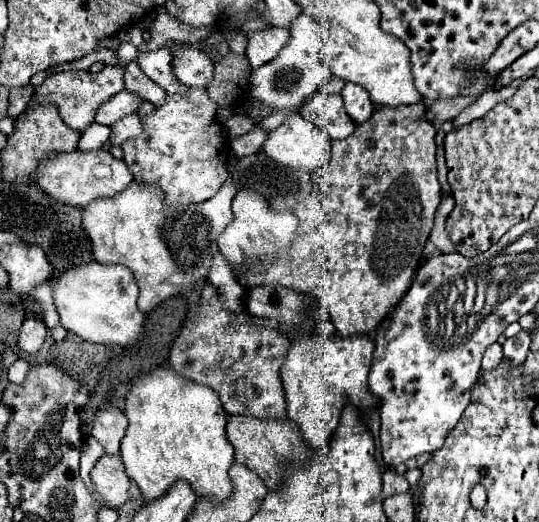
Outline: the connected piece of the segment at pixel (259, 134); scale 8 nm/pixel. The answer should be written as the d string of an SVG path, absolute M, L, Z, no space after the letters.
M255 126L253 132L249 132L245 136L239 136L237 140L233 140L231 148L233 148L233 152L235 152L237 158L245 158L249 154L255 154L263 146L265 138L267 138L267 132L263 132L259 126Z

